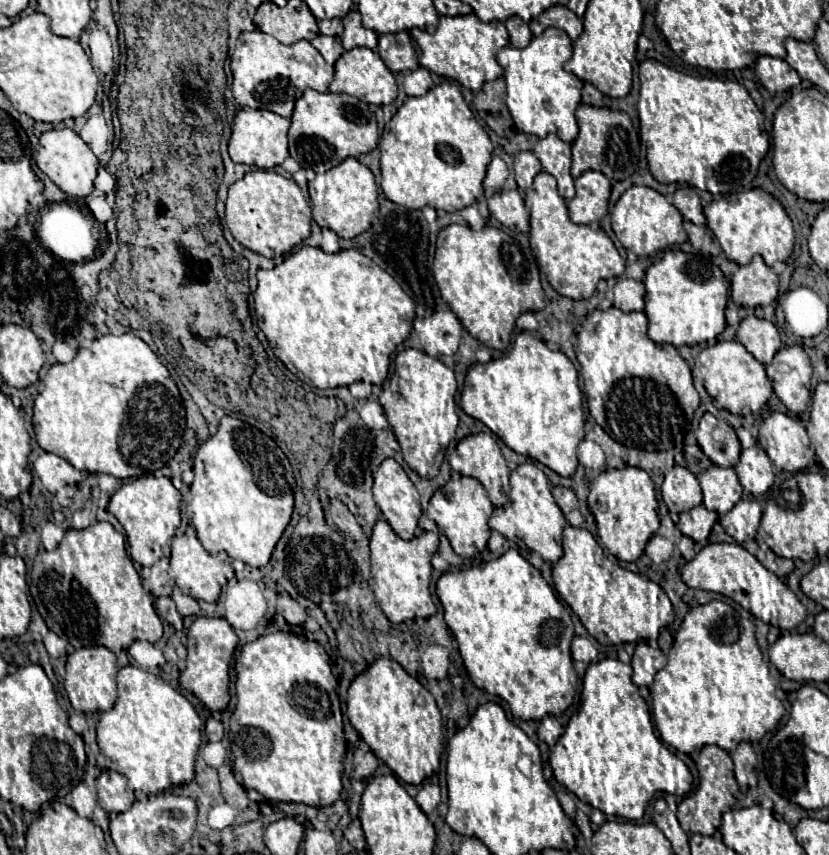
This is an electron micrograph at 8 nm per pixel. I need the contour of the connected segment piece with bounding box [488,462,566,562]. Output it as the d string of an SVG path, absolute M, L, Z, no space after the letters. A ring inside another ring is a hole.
M526 462L512 472L510 486L512 490L508 494L508 502L500 508L494 508L494 514L490 516L490 528L512 540L518 548L536 552L546 562L558 562L562 558L562 530L566 526L566 518L552 498L548 478L538 466Z

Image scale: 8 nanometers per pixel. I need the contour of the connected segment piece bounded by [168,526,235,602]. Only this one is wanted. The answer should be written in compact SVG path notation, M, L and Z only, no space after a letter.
M192 526L184 534L174 536L172 540L172 556L170 556L170 568L168 574L170 578L174 578L174 582L178 584L178 588L196 598L196 600L204 600L204 602L216 602L220 592L222 592L222 582L227 582L235 577L234 571L228 561L228 556L224 552L220 552L218 556L208 554L202 544L198 542L198 538L190 536L191 533L196 535L196 531Z

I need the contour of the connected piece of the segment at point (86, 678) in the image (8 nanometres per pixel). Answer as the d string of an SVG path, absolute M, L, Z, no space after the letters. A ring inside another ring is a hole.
M90 646L78 648L68 656L66 662L66 678L64 688L68 692L70 704L74 710L80 712L106 712L114 706L118 692L116 692L116 656L104 646Z

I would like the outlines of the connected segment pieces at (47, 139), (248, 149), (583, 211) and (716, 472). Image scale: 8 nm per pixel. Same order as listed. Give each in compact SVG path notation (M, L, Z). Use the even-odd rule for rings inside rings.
M68 128L62 130L50 130L40 136L40 150L36 154L36 164L38 168L68 196L74 198L84 198L92 192L92 182L98 172L98 158L94 152L86 146L86 142Z
M242 108L234 116L232 136L228 142L232 162L258 166L262 170L272 170L276 166L280 166L288 158L288 128L290 128L290 120L278 116L270 110Z
M584 172L576 178L576 196L568 202L574 224L596 224L608 212L610 182L602 172Z
M710 466L708 472L698 476L698 480L704 492L704 506L720 516L730 512L742 496L742 486L732 468Z

